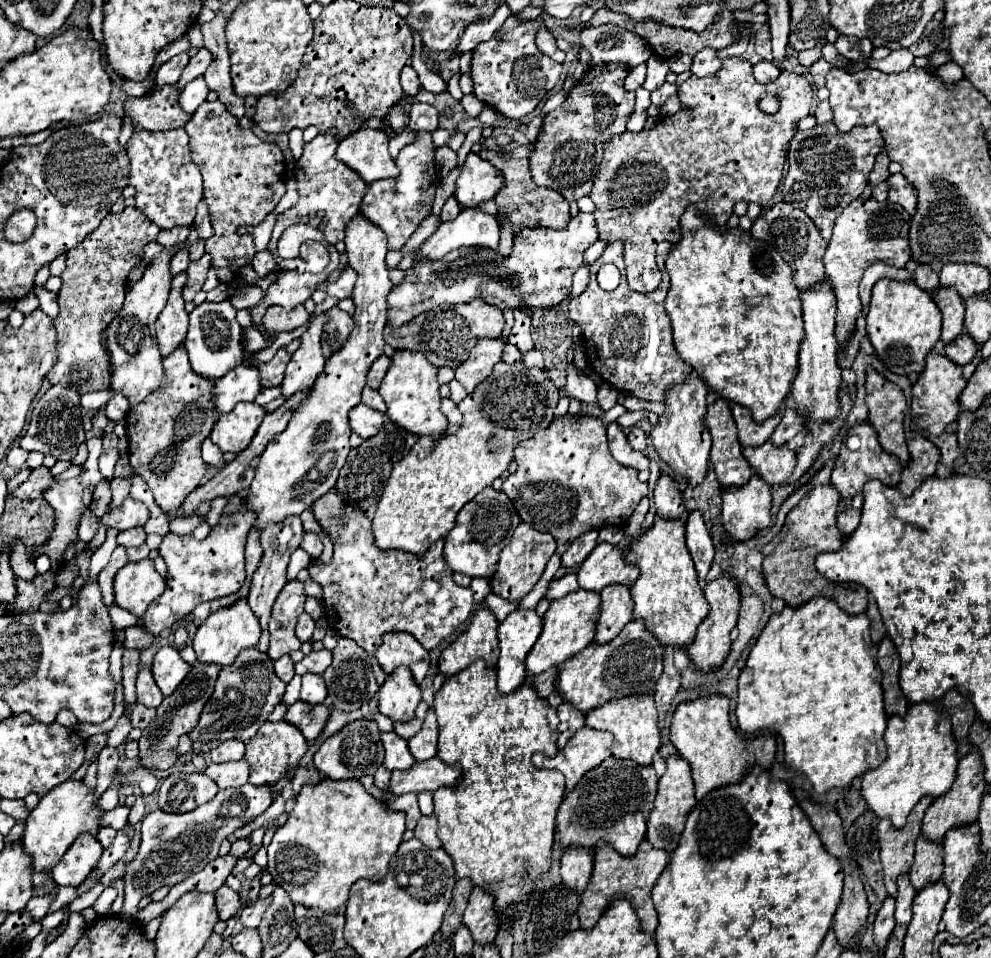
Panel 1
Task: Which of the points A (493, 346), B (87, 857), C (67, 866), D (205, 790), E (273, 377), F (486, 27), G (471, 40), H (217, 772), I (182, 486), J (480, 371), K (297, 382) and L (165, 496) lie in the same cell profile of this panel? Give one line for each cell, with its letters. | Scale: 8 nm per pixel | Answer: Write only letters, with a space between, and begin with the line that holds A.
A J
B C
D
E
F G
H
I L
K

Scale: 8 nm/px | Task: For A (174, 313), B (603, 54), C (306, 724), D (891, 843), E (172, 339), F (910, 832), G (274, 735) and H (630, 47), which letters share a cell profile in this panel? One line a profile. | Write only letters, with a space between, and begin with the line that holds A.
A E
B H
C
D F
G

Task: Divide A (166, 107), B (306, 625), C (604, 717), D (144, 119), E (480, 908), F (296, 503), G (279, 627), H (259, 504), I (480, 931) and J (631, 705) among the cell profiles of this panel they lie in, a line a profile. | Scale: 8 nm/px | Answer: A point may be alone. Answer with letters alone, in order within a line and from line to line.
A D
B
C J
E I
F H
G

